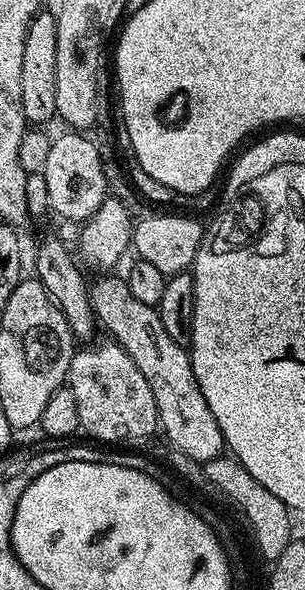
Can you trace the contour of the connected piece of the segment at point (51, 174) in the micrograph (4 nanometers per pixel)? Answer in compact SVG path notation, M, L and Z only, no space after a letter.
M82 132L65 133L51 141L48 160L44 160L41 174L48 183L50 210L71 218L75 224L81 224L94 215L100 204L104 204L108 197L108 187L101 154L97 151L93 137Z

